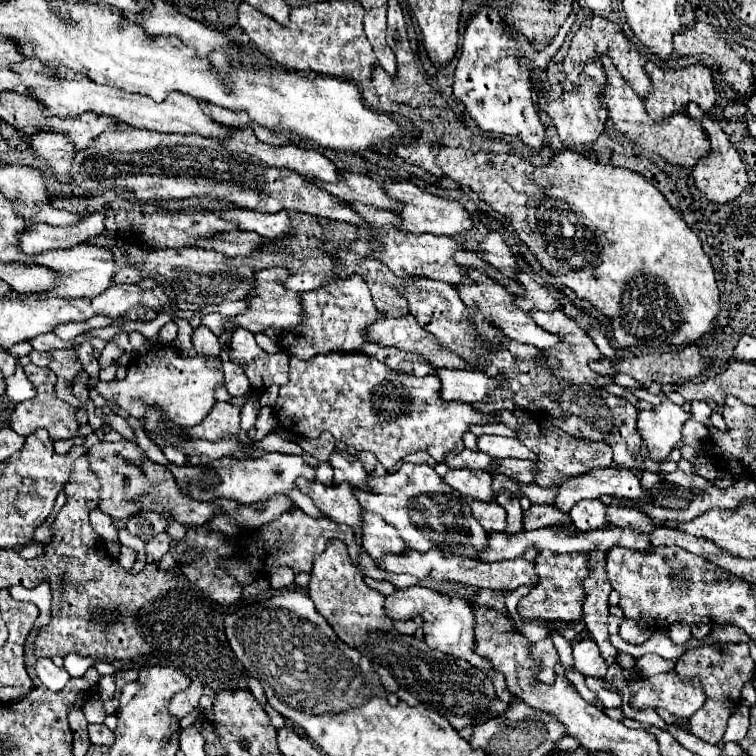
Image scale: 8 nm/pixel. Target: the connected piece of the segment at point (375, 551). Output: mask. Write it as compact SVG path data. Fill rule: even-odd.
M362 511L362 545L370 553L374 561L380 561L386 553L402 553L408 549L408 545L398 537L398 531L392 525L386 525L382 517L370 511Z

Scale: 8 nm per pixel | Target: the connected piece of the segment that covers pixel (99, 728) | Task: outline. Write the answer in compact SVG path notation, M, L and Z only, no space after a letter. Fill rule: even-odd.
M88 725L88 733L90 733L90 741L94 745L112 745L114 743L114 733L106 727L106 725Z

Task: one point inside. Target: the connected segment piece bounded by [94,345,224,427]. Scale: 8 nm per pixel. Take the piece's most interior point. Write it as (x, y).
(183, 388)

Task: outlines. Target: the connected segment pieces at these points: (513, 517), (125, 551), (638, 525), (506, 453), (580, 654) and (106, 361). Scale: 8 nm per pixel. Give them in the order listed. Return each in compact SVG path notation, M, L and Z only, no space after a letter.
M500 493L498 503L506 509L506 521L510 521L510 525L506 525L506 533L514 535L522 531L522 507L520 503L510 495L510 493Z
M122 547L122 549L120 549L118 563L128 571L128 569L134 565L134 561L136 561L136 551L134 551L134 549L130 549L130 547Z
M618 505L606 507L606 517L610 517L610 525L614 527L628 527L636 533L650 533L654 529L652 521L648 515L634 511L634 509L624 509Z
M482 435L476 439L476 445L480 451L488 453L490 457L496 459L506 459L506 457L514 457L514 459L530 459L534 461L536 455L526 449L518 439L510 439L510 437L494 437L494 435Z
M588 637L574 643L574 667L586 677L604 677L608 669L604 657L598 653L596 643Z
M106 343L104 351L101 351L101 356L98 359L99 366L104 369L114 363L124 354L124 351L116 345L116 343Z

